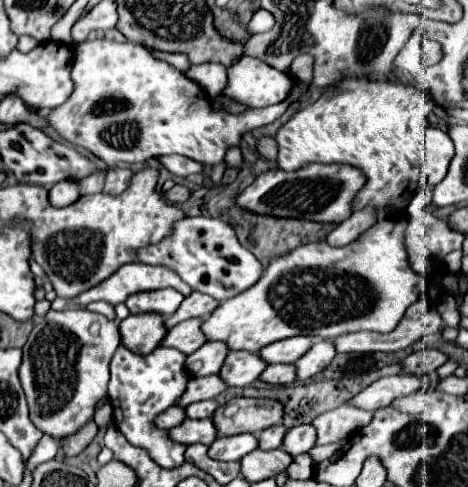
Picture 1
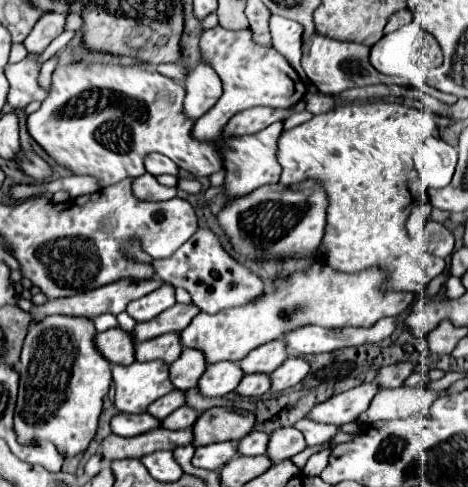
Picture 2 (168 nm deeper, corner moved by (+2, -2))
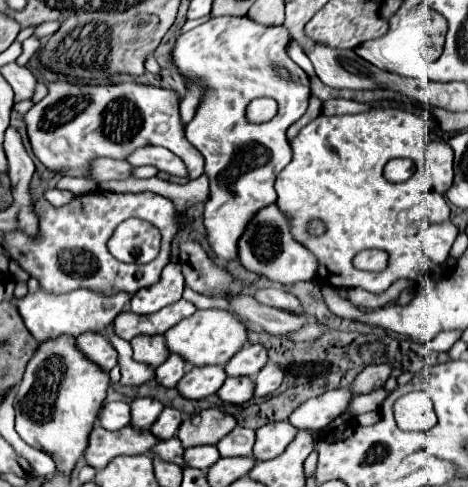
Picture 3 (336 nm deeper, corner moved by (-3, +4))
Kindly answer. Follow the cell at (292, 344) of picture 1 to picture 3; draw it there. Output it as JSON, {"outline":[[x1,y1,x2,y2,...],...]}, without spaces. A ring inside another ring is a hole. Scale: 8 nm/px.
{"outline":[[263,344,243,346,227,364,227,376,255,376,269,362,267,348]]}

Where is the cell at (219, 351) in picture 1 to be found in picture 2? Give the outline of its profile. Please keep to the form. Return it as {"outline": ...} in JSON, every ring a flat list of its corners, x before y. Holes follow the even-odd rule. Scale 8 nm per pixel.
{"outline":[[184,348,182,356,170,364,170,382,178,390,196,388,198,376,202,376,204,370,206,370,206,360,204,360,202,352]]}

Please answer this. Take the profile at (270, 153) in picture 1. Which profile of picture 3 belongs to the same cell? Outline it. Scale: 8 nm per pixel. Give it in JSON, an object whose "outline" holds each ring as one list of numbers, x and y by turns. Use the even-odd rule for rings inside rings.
{"outline":[[219,16,203,22,201,26,179,36,173,48,173,62,185,78,197,78,207,88,203,102,199,104,195,118,187,124,185,136,187,140,203,154,205,172,211,182,211,194,205,204,205,228,209,236,209,244,217,258,231,260,237,258,237,240,243,234,247,222,255,216,255,212,271,202,275,202,275,178,277,174,291,162,291,146,287,142,287,128,305,114,309,100,309,76,287,56,285,48,291,40,291,34,285,26,263,26,253,22,251,18,235,18,235,16],[287,68,289,78,283,78,277,70],[267,96,279,104,279,112,273,120,265,124,249,124,245,120,245,108,251,100]]}

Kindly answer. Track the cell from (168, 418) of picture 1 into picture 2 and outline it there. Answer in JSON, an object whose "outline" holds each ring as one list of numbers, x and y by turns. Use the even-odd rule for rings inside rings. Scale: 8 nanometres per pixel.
{"outline":[[116,414,110,420,110,428,118,436,136,436,140,432,148,432,152,428,158,428,160,422,150,418,148,414]]}

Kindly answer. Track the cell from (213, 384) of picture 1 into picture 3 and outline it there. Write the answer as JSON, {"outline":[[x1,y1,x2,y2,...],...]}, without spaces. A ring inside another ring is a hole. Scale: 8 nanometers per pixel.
{"outline":[[145,396,145,398,135,398,131,402,131,426,147,430,155,424,155,420,159,418,159,414,163,412,163,402,159,402,157,398]]}

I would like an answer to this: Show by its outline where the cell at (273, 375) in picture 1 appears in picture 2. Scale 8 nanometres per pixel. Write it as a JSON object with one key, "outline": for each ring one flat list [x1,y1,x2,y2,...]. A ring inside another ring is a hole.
{"outline":[[250,374,240,380,234,394,238,396,262,396,270,388,270,378,266,374]]}

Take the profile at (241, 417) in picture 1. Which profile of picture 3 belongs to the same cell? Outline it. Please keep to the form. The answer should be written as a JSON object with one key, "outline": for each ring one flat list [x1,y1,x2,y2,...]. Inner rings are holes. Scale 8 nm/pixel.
{"outline":[[207,408,187,416,177,432,185,448,201,444,217,444,219,438,229,434,237,426,231,414,223,414,219,408]]}

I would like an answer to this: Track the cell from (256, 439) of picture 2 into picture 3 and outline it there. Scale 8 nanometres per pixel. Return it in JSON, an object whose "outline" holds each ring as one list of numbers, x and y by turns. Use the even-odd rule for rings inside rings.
{"outline":[[237,426,217,444,217,448,221,456,251,456,253,444,255,444,255,430]]}

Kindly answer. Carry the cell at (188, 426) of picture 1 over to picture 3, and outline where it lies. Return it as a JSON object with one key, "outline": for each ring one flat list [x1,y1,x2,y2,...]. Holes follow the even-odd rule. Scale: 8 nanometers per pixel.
{"outline":[[95,426,89,436,89,446,85,450,85,462,95,470,103,470,115,456,121,454,149,454,149,450,161,440,151,434,151,430,135,430,131,426,111,432]]}

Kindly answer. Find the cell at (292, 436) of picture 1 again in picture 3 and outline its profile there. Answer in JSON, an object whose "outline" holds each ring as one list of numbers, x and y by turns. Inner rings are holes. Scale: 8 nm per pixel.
{"outline":[[273,422,273,424,265,424,257,428,255,432,257,442,253,446,253,458,271,460,279,456,293,442,297,432,299,430,295,430,295,426,291,426,289,422]]}

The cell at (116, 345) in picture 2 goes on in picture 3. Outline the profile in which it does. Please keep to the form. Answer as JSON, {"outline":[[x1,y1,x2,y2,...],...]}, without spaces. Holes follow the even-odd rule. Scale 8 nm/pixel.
{"outline":[[101,332,99,334,81,334,79,338,75,338,75,344,89,360,99,364,103,370,109,372,113,366,117,366,117,350]]}

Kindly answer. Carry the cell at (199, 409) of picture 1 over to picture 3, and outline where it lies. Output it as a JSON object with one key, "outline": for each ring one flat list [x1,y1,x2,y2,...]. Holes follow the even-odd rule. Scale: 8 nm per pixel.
{"outline":[[165,408,161,412,161,416,157,418,157,422,151,426,151,432,157,436,157,438,163,438,163,440,169,440,173,436,177,436,177,430,183,422,183,412,177,410,177,408]]}

